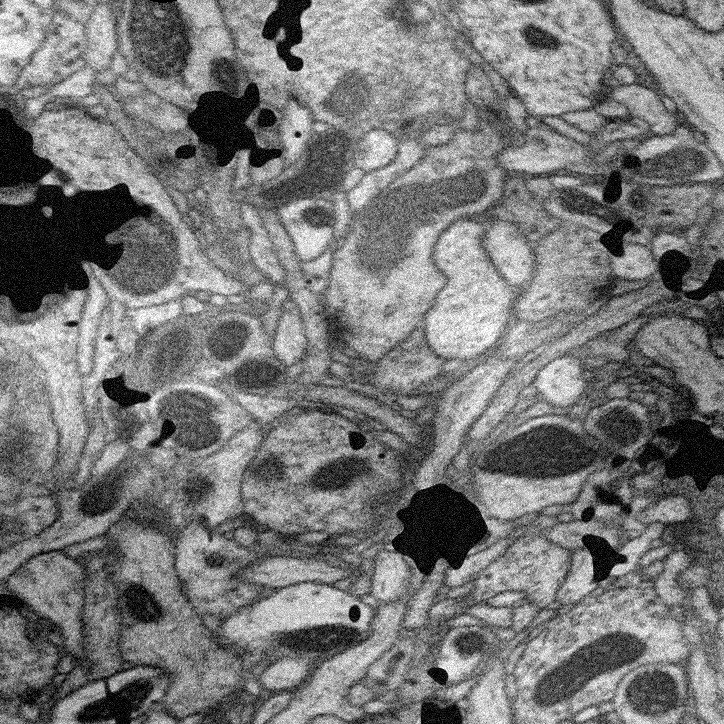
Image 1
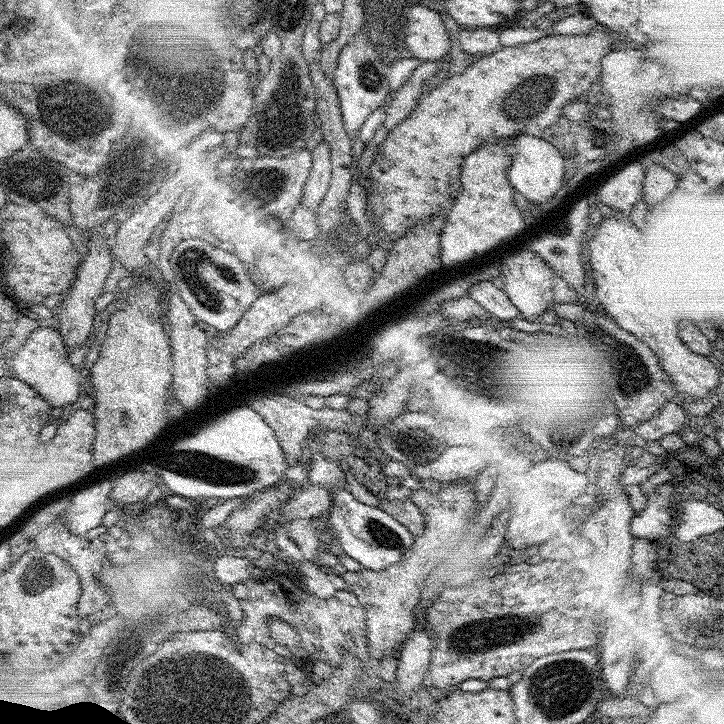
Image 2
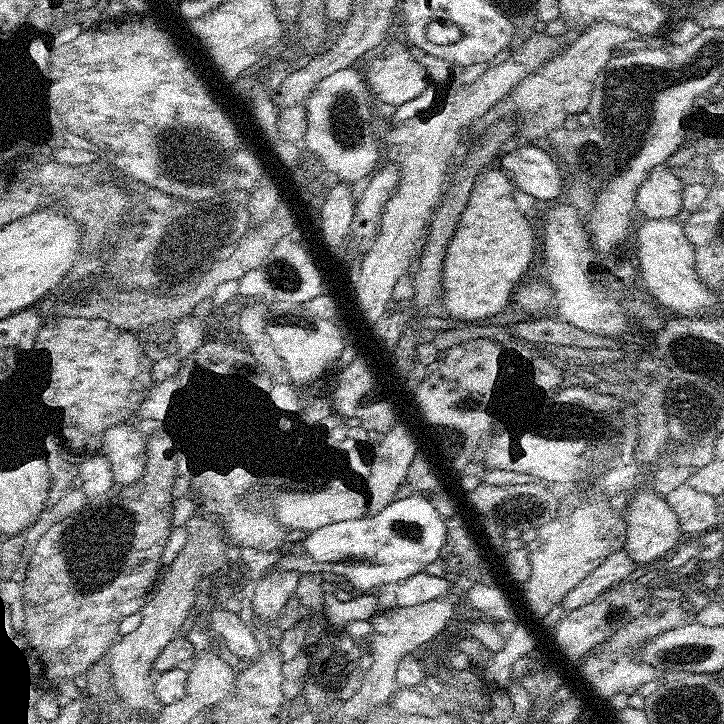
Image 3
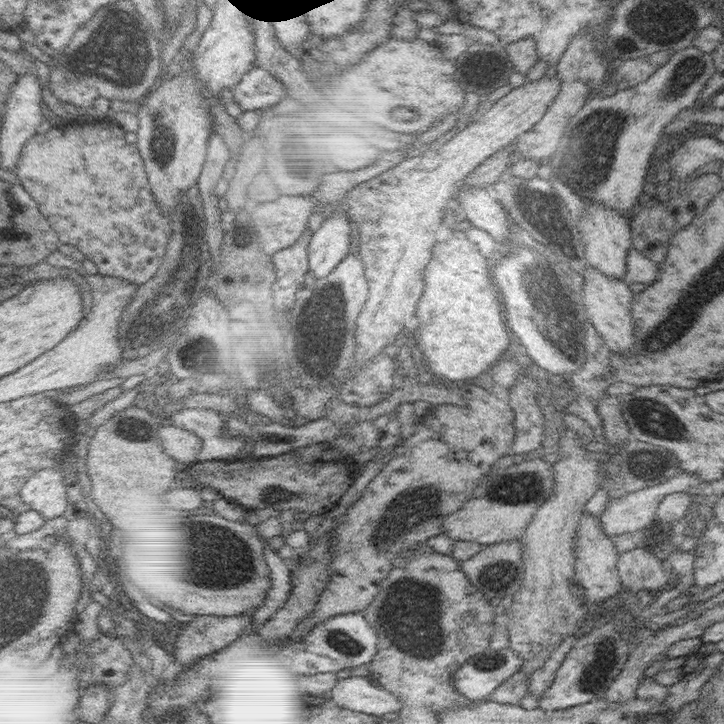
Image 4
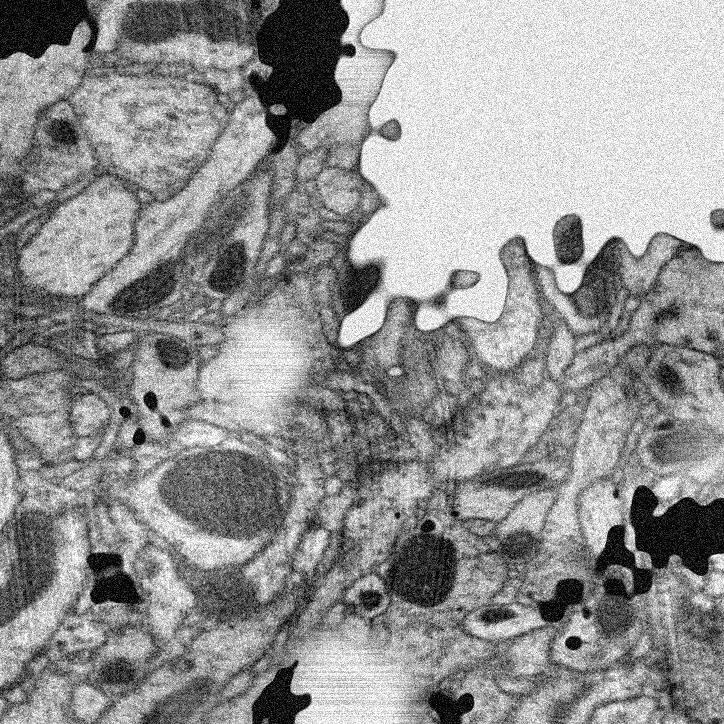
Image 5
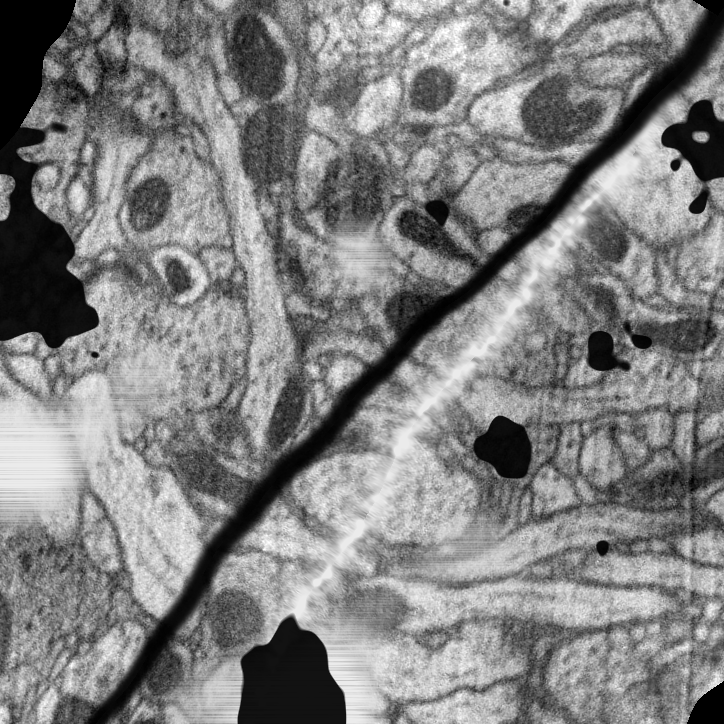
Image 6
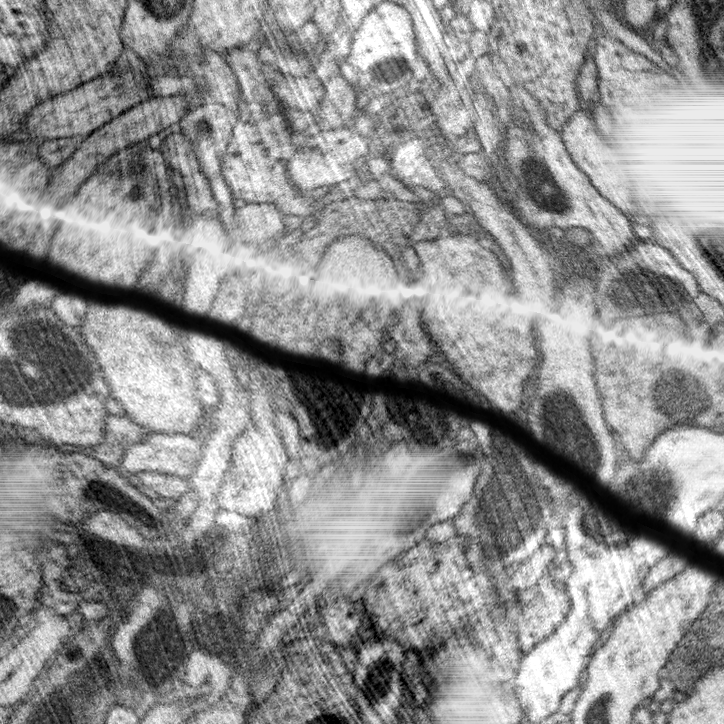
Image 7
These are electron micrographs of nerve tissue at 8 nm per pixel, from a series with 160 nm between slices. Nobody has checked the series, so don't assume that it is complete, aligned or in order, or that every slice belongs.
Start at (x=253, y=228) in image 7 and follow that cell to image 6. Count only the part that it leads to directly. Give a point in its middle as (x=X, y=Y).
(x=582, y=372)

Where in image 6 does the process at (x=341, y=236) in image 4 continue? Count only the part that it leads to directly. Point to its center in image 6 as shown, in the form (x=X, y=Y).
(x=550, y=490)

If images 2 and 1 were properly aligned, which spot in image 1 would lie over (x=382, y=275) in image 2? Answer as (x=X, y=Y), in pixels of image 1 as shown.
(x=372, y=378)

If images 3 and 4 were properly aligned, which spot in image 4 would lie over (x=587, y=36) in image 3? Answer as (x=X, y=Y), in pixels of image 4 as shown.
(x=555, y=86)

